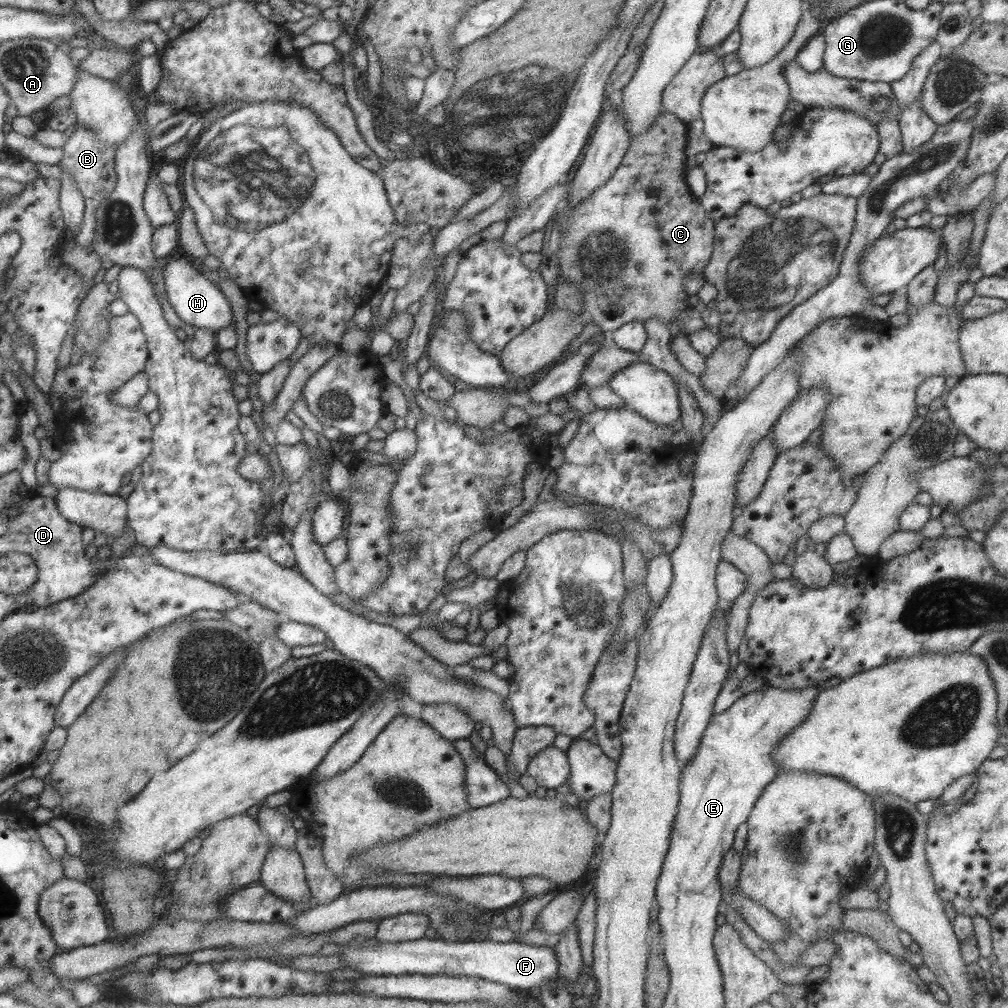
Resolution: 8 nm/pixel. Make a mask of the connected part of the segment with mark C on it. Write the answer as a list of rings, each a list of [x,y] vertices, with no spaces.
[[[662,108],[655,122],[648,130],[640,132],[635,138],[631,138],[621,163],[619,163],[619,166],[615,169],[611,178],[608,178],[603,186],[594,190],[592,195],[583,202],[578,202],[578,204],[569,207],[564,205],[564,208],[558,210],[551,218],[551,222],[548,225],[551,231],[551,245],[556,251],[555,256],[557,257],[558,266],[562,272],[561,274],[566,281],[575,285],[584,294],[584,313],[586,319],[593,321],[600,333],[607,330],[614,331],[625,323],[633,321],[643,322],[649,317],[659,317],[669,325],[669,330],[672,335],[687,336],[685,332],[680,330],[680,326],[678,326],[678,322],[676,322],[678,312],[681,309],[688,308],[685,306],[683,300],[689,296],[684,293],[682,282],[689,275],[697,273],[703,274],[702,268],[707,264],[713,250],[712,236],[714,235],[715,222],[707,218],[705,211],[701,208],[700,202],[697,201],[697,198],[693,197],[685,182],[686,175],[684,166],[686,144],[686,123],[681,122],[674,113]]]

